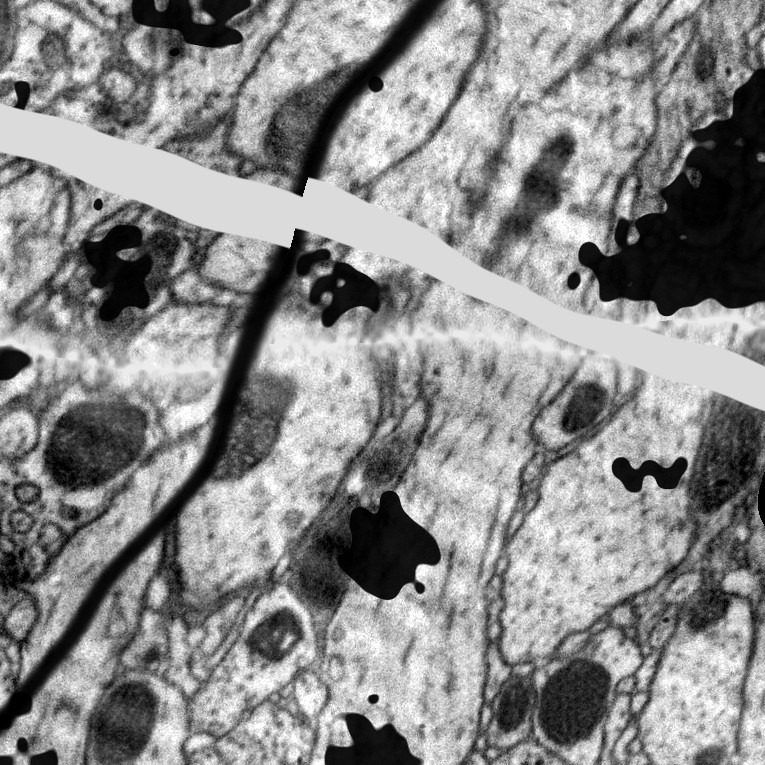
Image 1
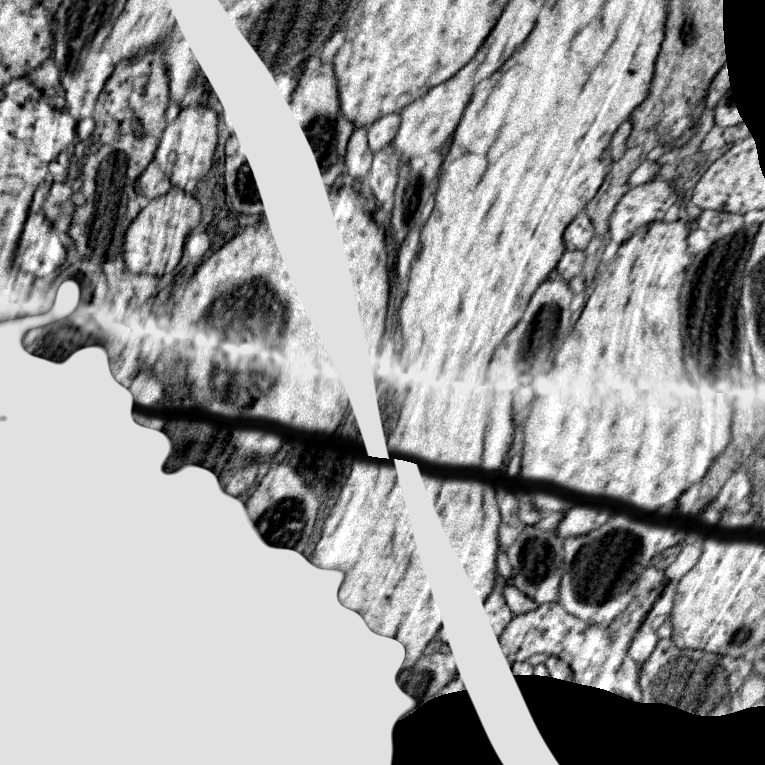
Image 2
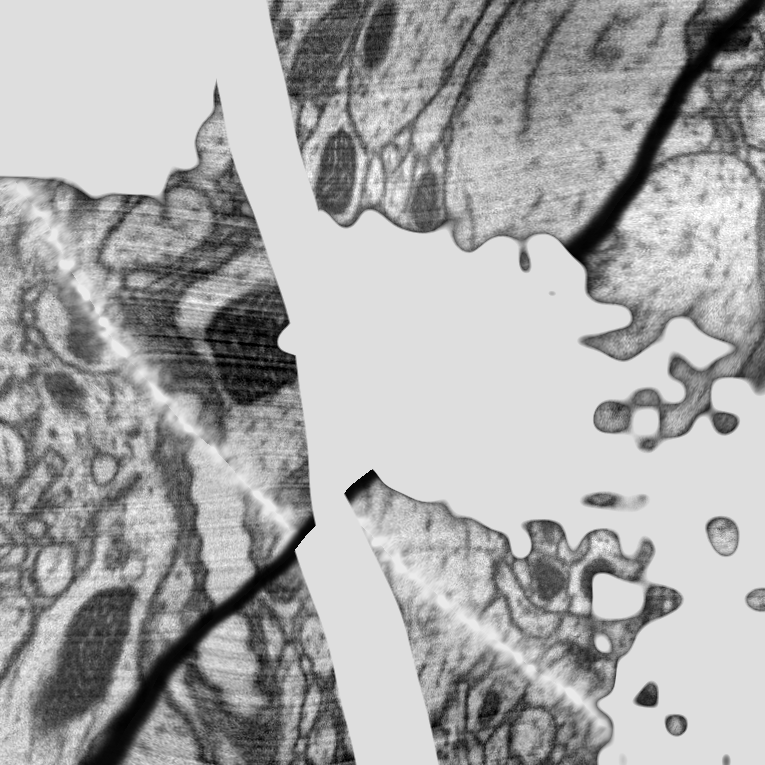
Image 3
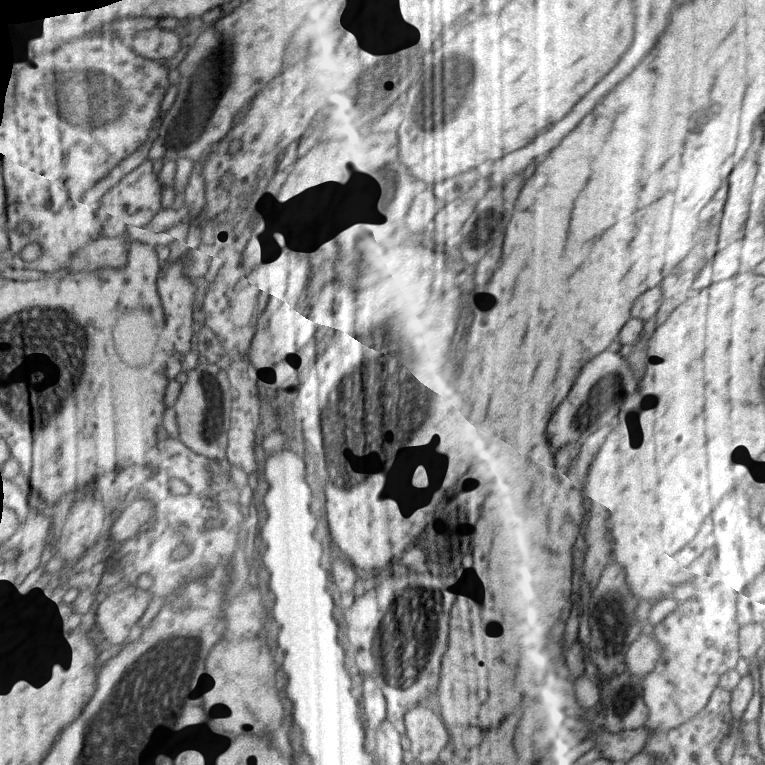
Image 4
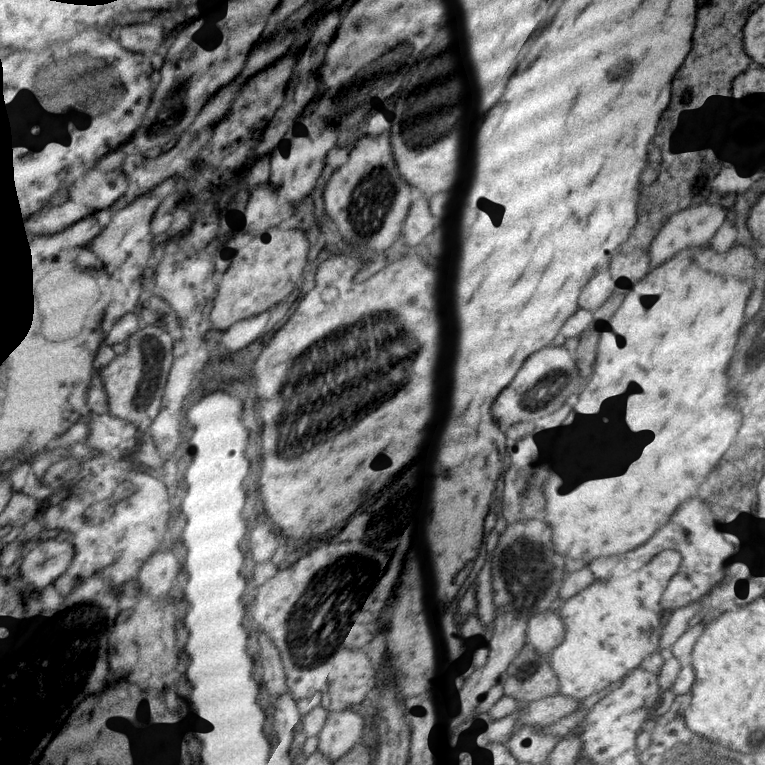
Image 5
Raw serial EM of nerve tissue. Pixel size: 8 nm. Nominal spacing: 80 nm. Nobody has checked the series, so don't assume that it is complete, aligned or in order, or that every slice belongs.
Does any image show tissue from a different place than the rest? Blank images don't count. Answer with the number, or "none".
none

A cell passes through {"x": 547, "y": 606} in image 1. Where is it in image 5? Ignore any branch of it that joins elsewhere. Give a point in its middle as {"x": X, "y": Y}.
{"x": 658, "y": 410}

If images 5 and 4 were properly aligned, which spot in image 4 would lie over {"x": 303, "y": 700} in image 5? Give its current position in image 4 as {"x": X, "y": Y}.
{"x": 400, "y": 716}

